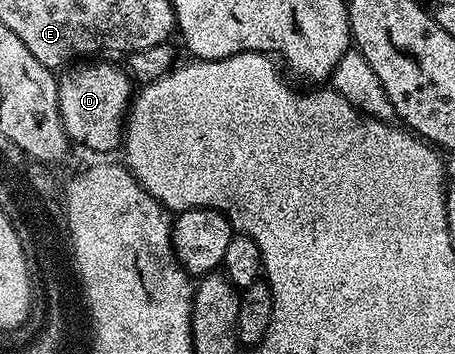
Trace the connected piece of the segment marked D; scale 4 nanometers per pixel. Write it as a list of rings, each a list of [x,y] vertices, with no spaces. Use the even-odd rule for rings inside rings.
[[[93,62],[78,63],[73,66],[78,68],[70,67],[64,73],[66,76],[60,77],[57,93],[61,121],[65,127],[65,133],[74,145],[82,144],[93,152],[109,152],[116,144],[118,147],[122,139],[123,125],[135,95],[135,84],[124,67],[116,68],[113,64],[89,63]]]

